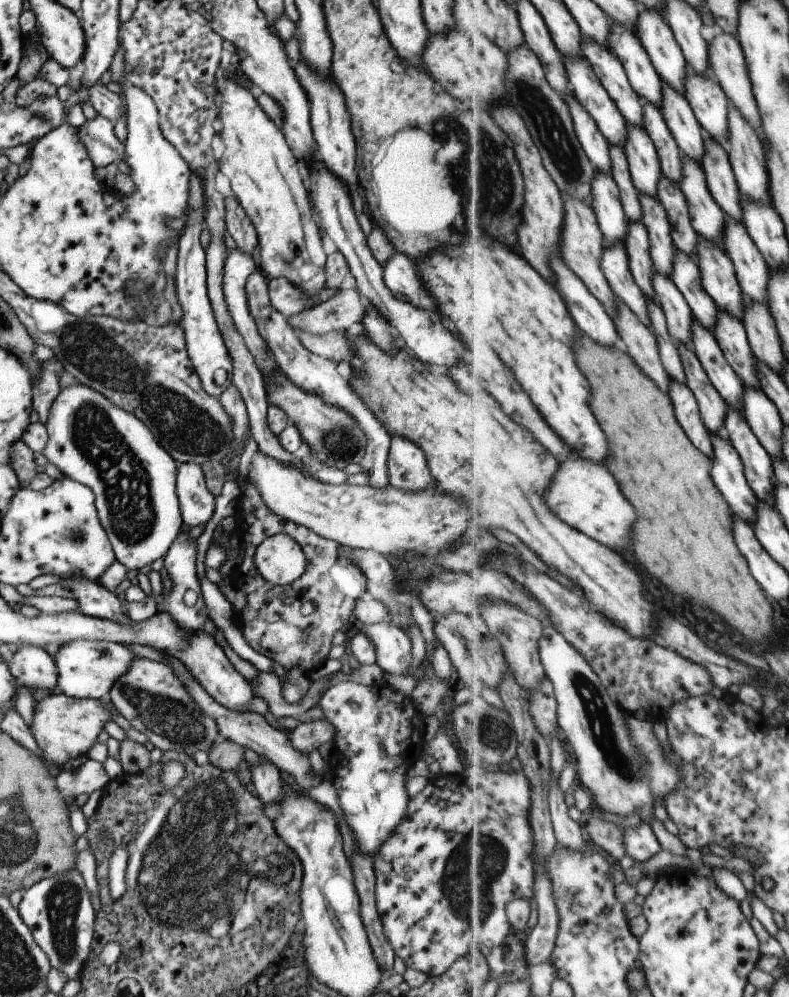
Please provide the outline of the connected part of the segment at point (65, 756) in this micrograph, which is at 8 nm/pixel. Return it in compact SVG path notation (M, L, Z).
M53 692L32 702L33 715L28 725L35 739L42 760L51 767L63 770L62 766L80 755L85 755L96 742L96 736L107 721L111 721L111 711L102 704L103 700L69 698L61 692Z

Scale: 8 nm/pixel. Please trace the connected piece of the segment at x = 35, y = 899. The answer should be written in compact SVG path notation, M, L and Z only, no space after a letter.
M69 869L32 884L23 892L15 908L23 924L28 926L35 944L47 955L50 966L63 971L69 980L79 980L90 953L96 921L89 895L79 871Z

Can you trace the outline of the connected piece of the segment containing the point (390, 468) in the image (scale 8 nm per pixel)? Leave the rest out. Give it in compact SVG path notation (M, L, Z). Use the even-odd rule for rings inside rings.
M390 436L386 456L388 484L398 489L420 491L433 487L423 452L411 441Z

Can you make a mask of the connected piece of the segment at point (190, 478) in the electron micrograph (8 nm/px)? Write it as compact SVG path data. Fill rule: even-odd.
M181 463L176 470L176 497L182 522L189 527L201 527L213 514L213 498L204 481L200 465Z

